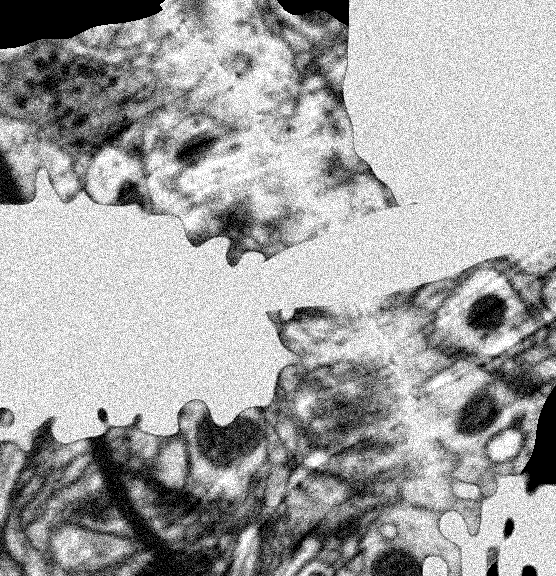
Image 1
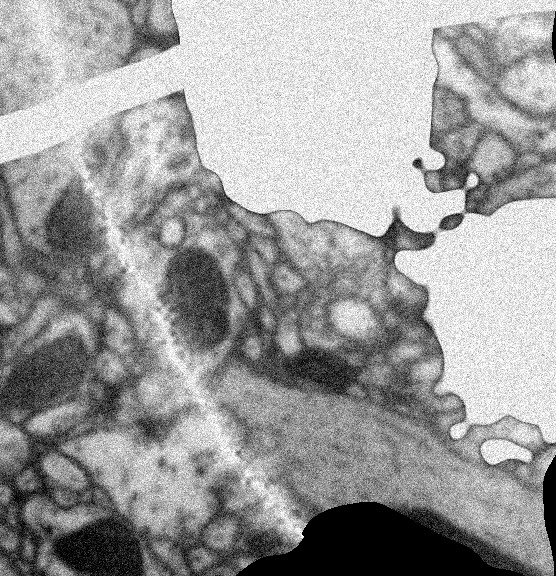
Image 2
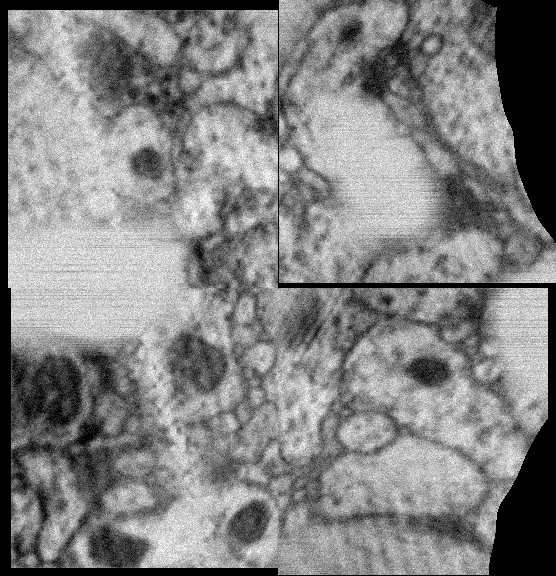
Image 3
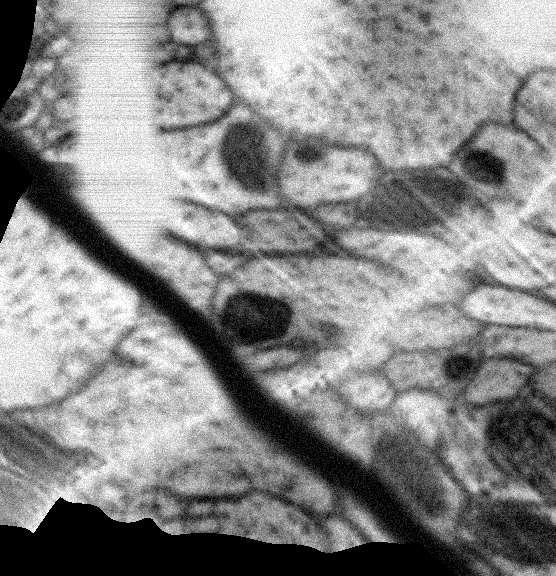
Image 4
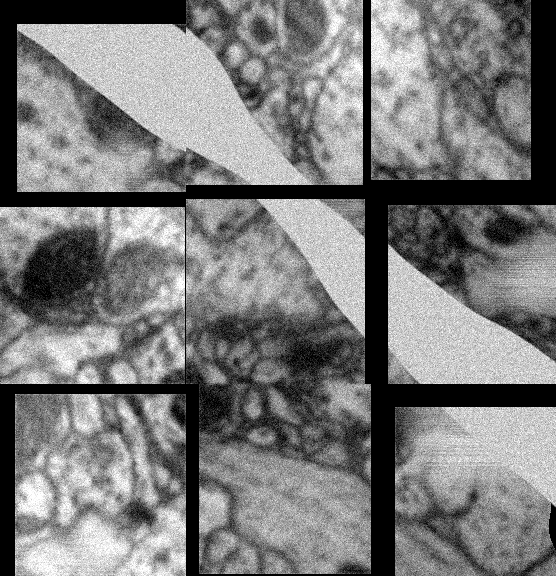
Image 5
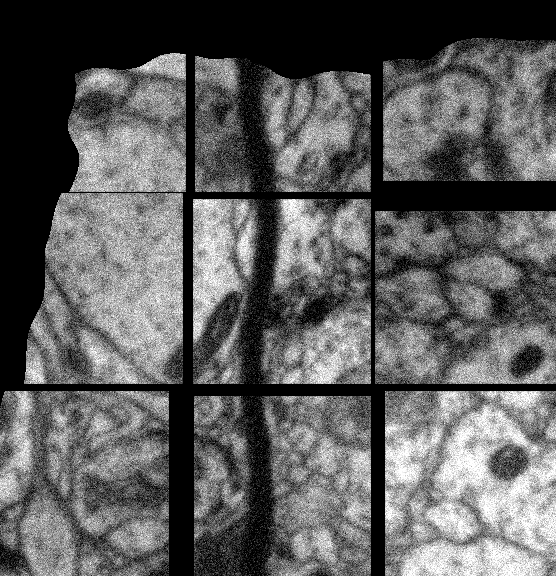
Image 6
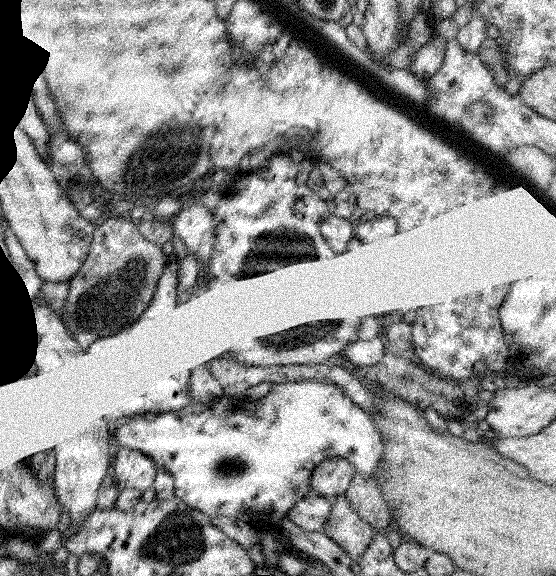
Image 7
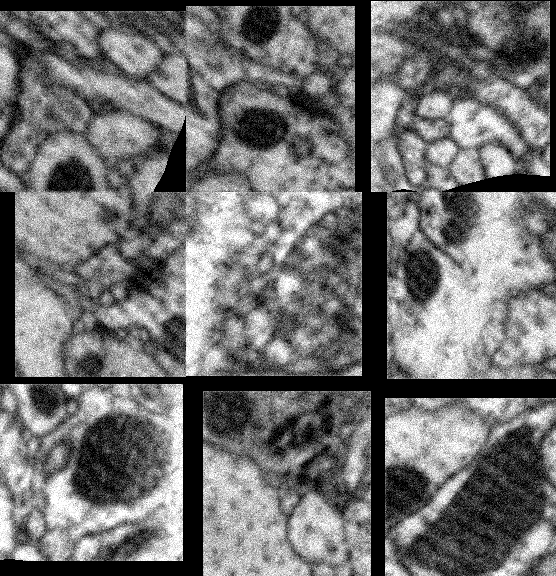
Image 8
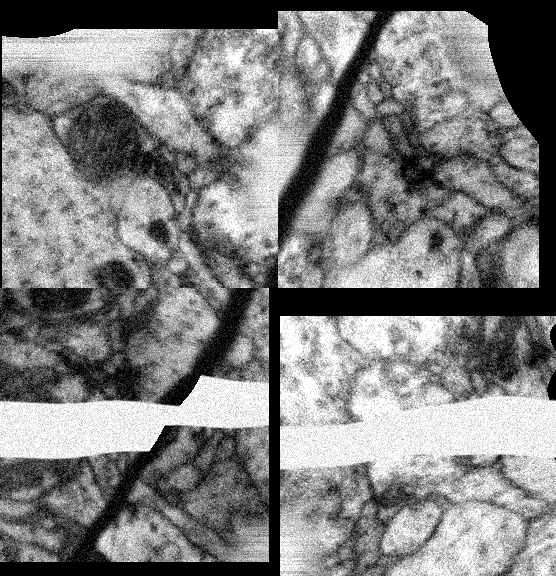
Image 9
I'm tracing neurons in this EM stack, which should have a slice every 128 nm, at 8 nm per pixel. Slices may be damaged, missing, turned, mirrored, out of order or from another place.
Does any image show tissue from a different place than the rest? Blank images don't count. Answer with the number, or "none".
4

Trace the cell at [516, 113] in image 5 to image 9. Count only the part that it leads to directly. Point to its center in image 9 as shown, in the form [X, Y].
[462, 174]

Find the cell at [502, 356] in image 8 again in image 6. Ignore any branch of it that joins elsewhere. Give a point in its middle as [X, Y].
[413, 295]

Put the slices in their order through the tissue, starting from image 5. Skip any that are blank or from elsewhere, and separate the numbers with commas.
5, 2, 7, 9, 3, 6, 1, 8

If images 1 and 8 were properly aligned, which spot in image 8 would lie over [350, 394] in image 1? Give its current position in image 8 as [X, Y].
[348, 248]

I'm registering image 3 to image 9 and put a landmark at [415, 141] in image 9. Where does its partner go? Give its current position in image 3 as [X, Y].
[450, 131]

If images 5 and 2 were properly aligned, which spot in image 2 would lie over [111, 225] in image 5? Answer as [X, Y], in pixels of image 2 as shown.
[124, 133]

